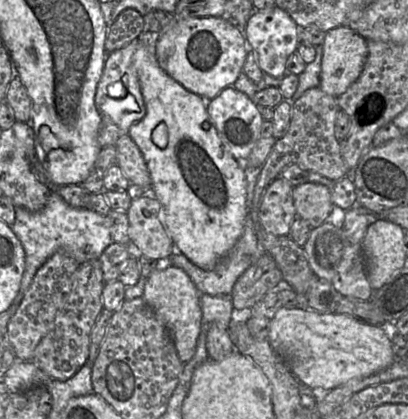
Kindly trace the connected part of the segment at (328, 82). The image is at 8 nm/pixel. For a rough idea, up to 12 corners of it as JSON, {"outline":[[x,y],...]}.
{"outline":[[326,32],[319,87],[338,98],[361,75],[367,42]]}

